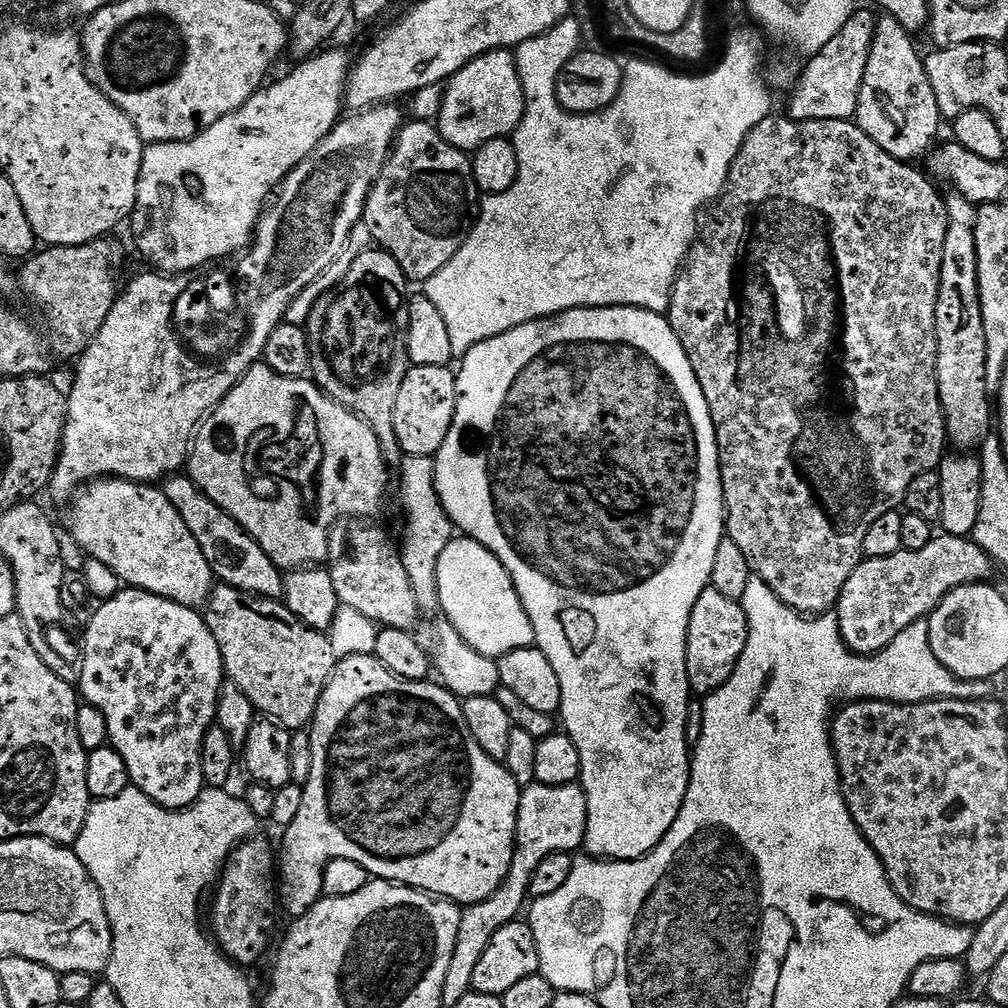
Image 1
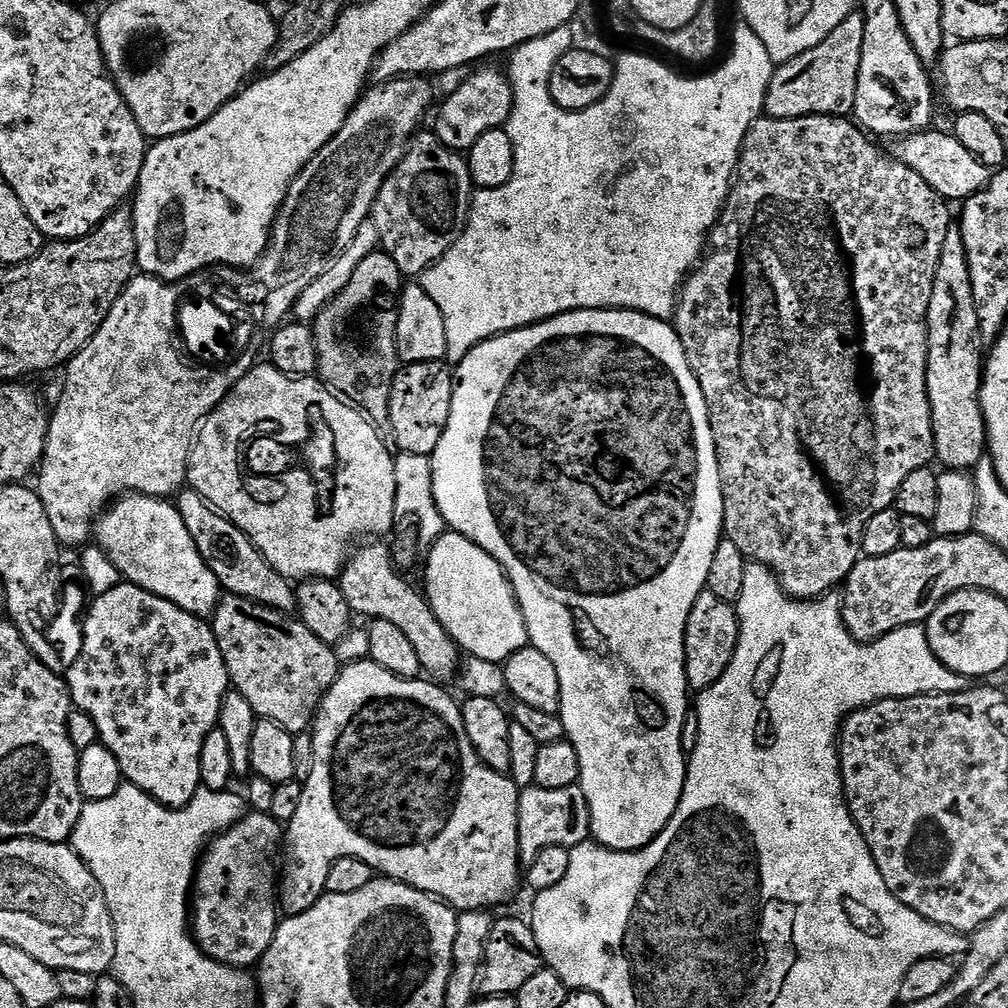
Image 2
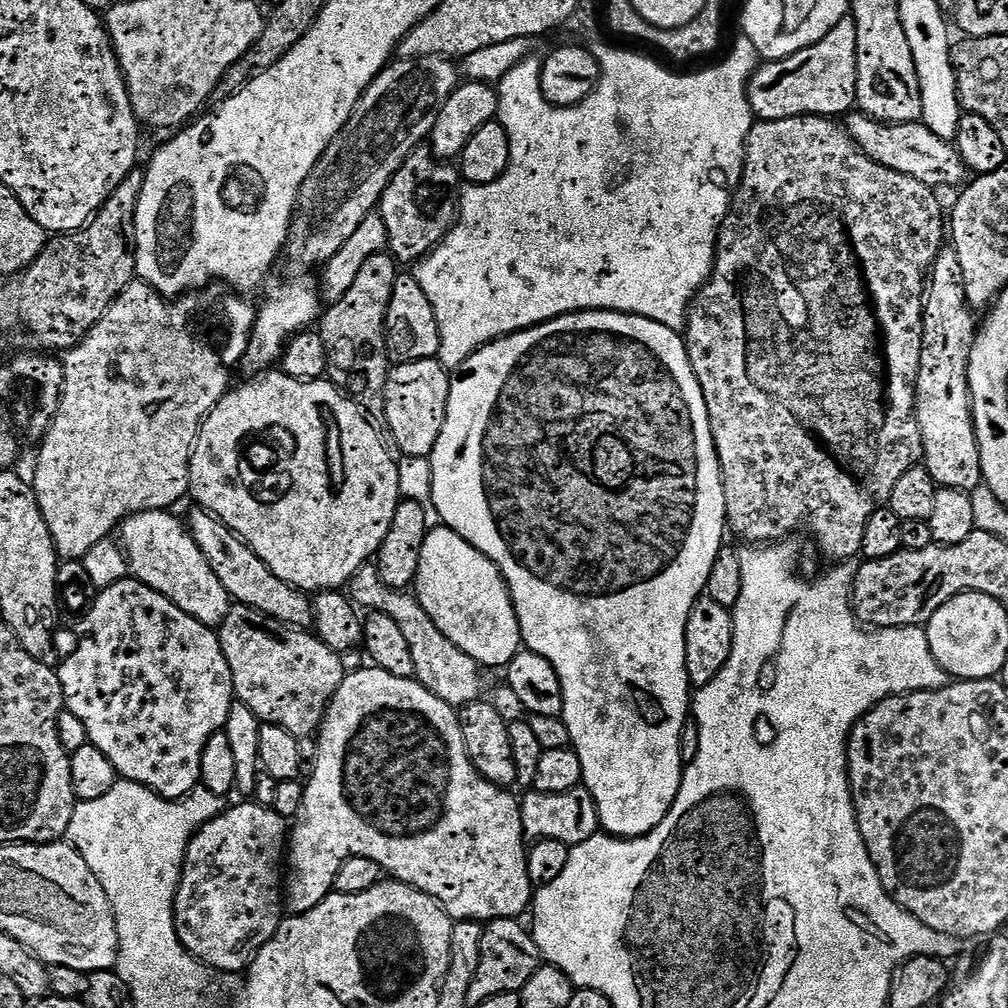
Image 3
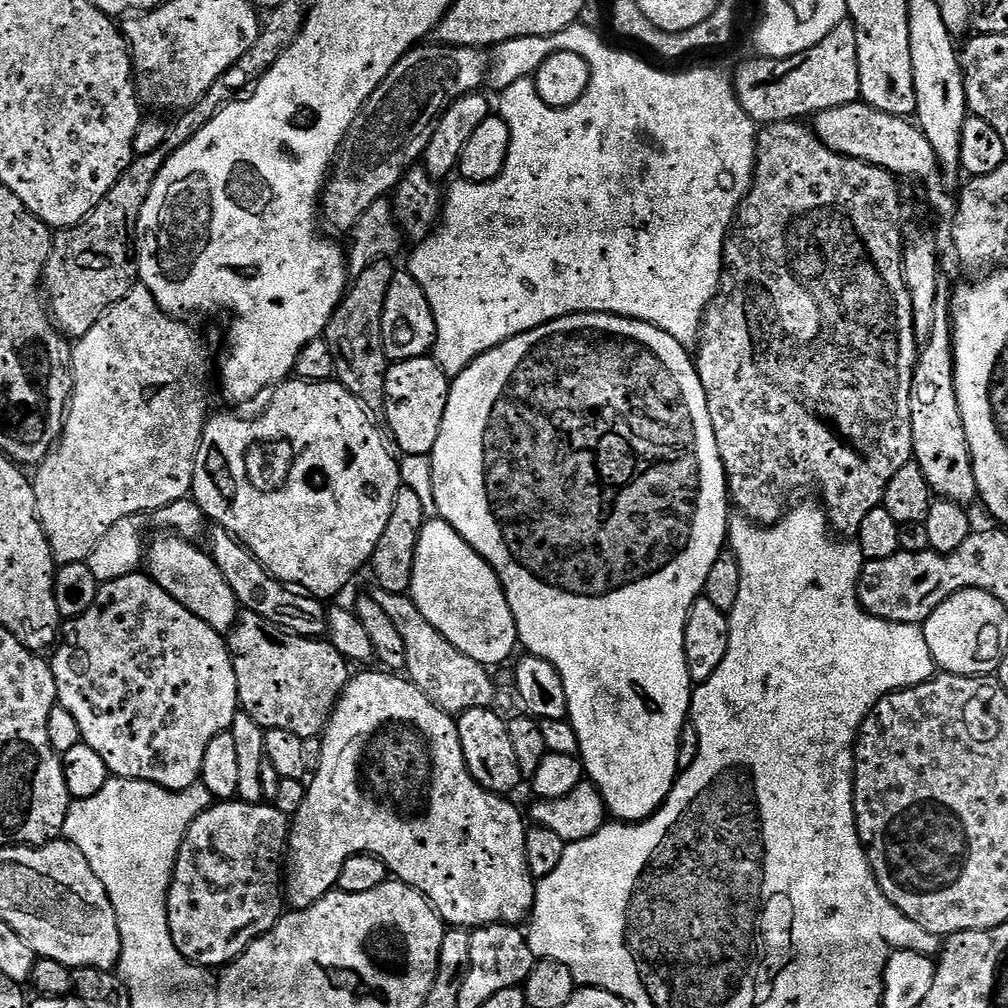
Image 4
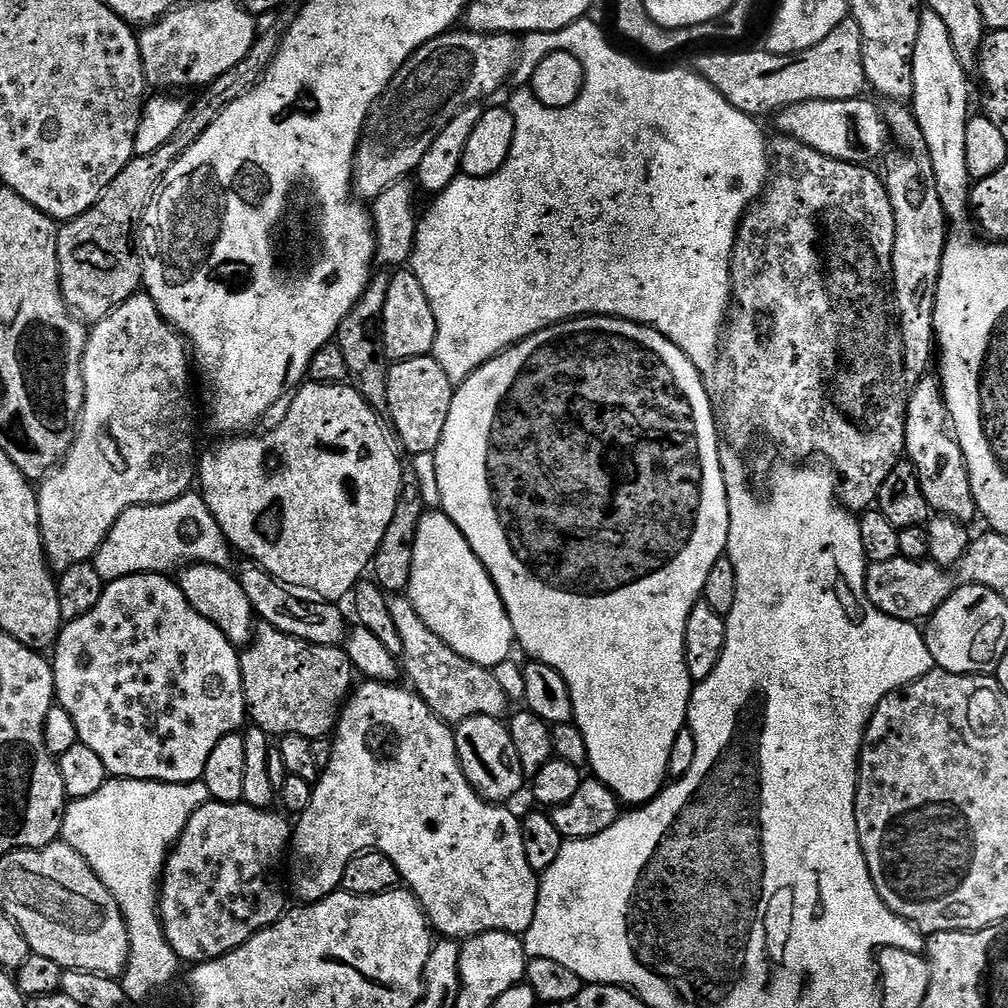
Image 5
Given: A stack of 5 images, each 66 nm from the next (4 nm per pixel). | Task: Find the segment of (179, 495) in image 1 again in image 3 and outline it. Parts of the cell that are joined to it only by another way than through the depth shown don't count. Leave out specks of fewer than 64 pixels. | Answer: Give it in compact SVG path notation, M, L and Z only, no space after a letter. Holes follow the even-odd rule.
M196 506L193 509L193 512L186 516L186 527L194 542L198 542L198 550L202 550L206 562L210 562L210 570L218 574L218 582L226 586L233 601L250 606L270 618L282 621L283 624L291 624L293 628L311 629L314 624L312 600L300 589L290 587L286 582L282 582L282 578L272 573L266 562L262 562L262 558L258 558L258 554L250 550L248 543L238 534L234 534L234 530L230 530L230 526L226 526L205 508Z

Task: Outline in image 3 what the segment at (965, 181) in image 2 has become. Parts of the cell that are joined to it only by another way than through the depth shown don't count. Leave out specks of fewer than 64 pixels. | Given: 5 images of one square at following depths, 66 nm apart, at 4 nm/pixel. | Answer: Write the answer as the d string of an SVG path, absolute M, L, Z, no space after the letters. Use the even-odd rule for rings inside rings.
M859 110L847 113L847 120L848 135L874 162L878 162L882 166L890 166L890 170L898 170L898 174L918 178L918 182L922 182L933 190L952 187L955 189L965 183L964 159L958 154L955 143L938 138L938 134L934 134L934 130L930 130L922 122L887 124L876 120L873 116L867 116L865 112Z

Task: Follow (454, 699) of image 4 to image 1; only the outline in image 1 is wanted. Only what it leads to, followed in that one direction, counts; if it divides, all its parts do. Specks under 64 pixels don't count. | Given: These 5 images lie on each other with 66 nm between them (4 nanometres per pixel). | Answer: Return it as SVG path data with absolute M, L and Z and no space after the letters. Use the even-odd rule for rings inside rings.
M368 518L357 519L348 536L348 553L341 560L331 561L334 591L343 607L358 610L358 614L370 618L373 624L412 632L422 619L422 613L418 598L414 598L414 590L410 590L410 577L400 557L401 549L397 541L395 544L378 525L372 523L376 522Z

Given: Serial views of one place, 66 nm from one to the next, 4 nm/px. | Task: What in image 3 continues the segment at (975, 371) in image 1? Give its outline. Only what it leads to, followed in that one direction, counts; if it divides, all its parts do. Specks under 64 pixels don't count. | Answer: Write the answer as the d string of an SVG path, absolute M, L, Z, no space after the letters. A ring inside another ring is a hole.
M950 246L941 247L926 280L922 358L916 379L916 421L922 434L923 468L937 486L971 494L984 479L978 434L972 417L968 363L978 320L968 305L962 265Z

